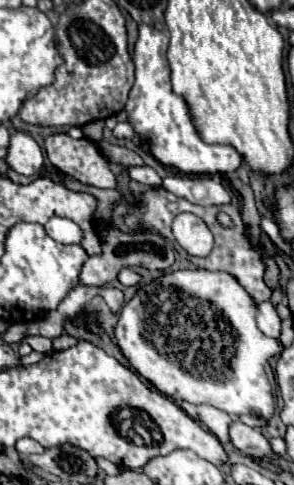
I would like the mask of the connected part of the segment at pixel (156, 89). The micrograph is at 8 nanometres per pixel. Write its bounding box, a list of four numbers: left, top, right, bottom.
[125,24,243,174]

